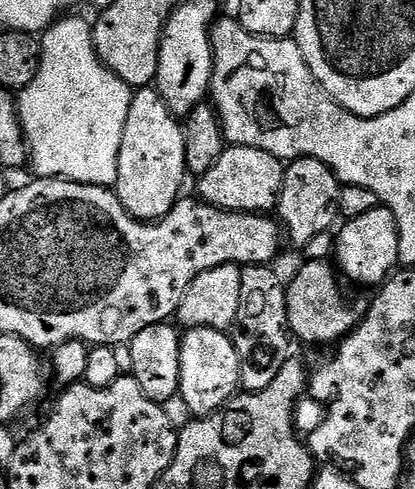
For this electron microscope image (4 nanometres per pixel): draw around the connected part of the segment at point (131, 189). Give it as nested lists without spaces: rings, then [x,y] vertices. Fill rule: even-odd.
[[[155,87],[138,88],[133,91],[132,101],[130,102],[129,114],[126,117],[124,129],[122,130],[122,146],[118,150],[118,178],[114,185],[116,197],[122,202],[124,209],[136,220],[145,222],[155,222],[162,219],[166,214],[170,214],[170,210],[174,207],[177,200],[181,199],[184,188],[184,176],[188,172],[186,166],[186,142],[184,141],[184,130],[181,121],[172,113],[170,106],[166,106],[166,102],[162,102],[162,94],[158,94]]]

